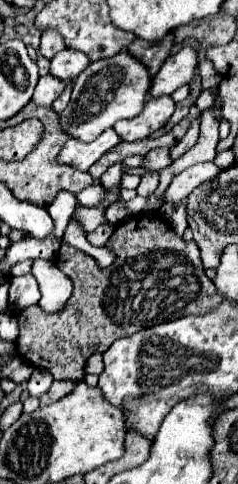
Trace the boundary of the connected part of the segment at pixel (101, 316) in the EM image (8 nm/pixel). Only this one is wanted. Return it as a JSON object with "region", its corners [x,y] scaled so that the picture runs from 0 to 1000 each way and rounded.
{"region":[[[588,440],[588,448],[555,448],[529,461],[496,465],[471,490],[454,494],[454,514],[487,523],[487,539],[462,552],[420,552],[412,539],[294,506],[261,506],[244,519],[244,552],[303,576],[311,601],[286,618],[277,634],[252,647],[185,647],[168,630],[126,630],[67,647],[84,692],[67,705],[67,721],[92,742],[134,754],[176,754],[218,771],[227,783],[294,783],[345,787],[353,783],[353,754],[387,729],[437,729],[487,700],[563,692],[630,671],[697,667],[773,651],[866,651],[891,634],[916,634],[933,614],[916,610],[899,585],[866,572],[840,519],[824,502],[782,502],[748,490],[723,469],[664,444]]]}

